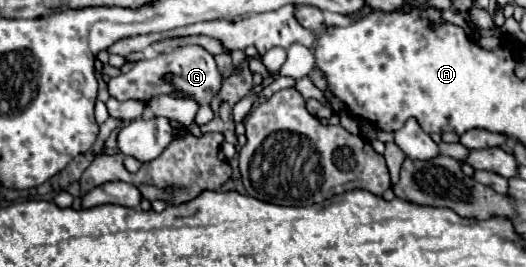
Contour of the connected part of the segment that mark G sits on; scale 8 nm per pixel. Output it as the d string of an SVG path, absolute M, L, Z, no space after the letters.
M184 45L184 47L176 47L176 49L168 49L162 55L154 57L154 59L146 59L146 61L138 61L134 67L130 67L128 71L124 71L122 75L110 79L108 83L108 91L114 99L118 101L150 101L158 95L170 95L170 97L186 97L192 99L200 105L198 113L196 113L196 123L208 123L212 119L212 111L210 111L210 101L212 97L218 93L220 89L220 81L222 75L214 63L214 57L198 47L198 45Z

